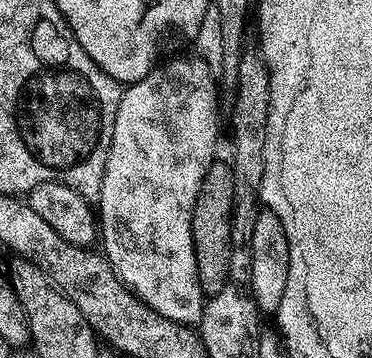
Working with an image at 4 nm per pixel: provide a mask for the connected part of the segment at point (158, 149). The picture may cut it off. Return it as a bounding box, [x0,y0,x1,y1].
[97,56,217,328]

